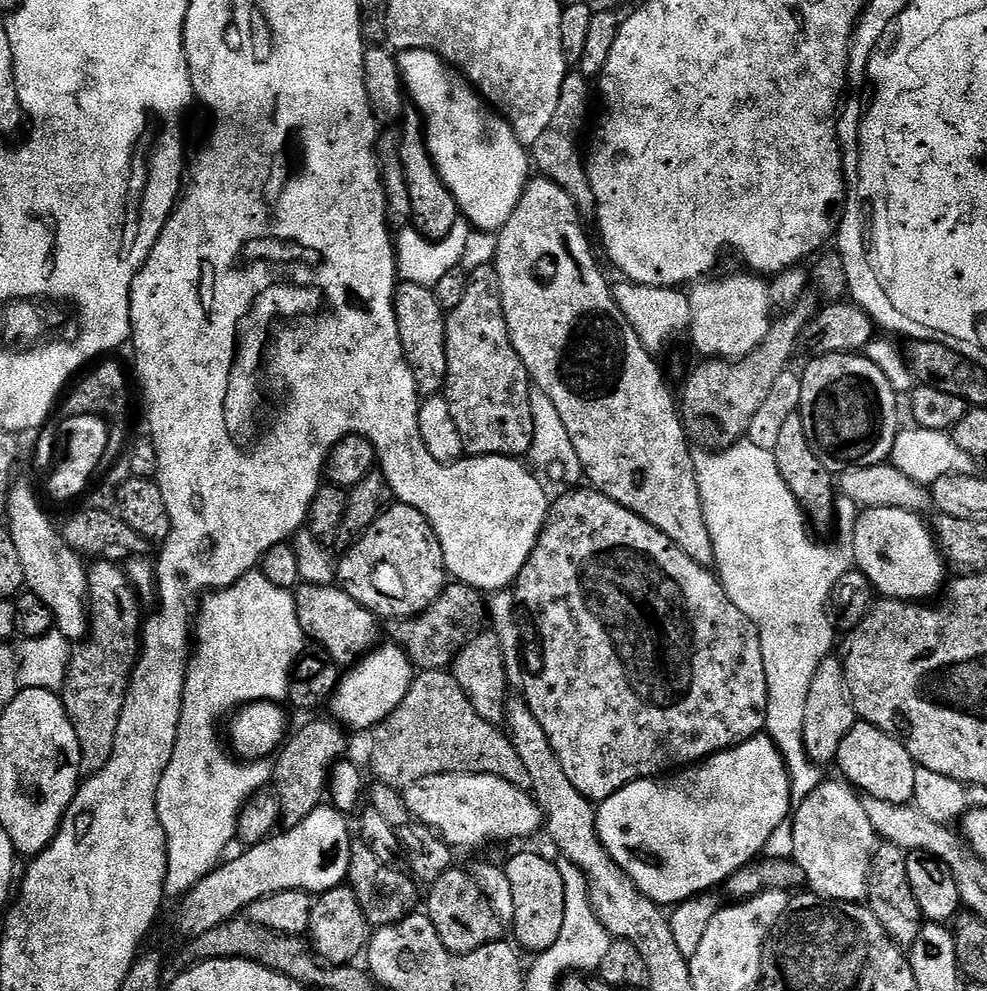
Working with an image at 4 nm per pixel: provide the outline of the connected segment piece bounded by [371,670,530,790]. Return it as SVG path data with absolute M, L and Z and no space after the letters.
M451 671L420 672L408 688L406 698L389 714L381 724L377 724L372 736L372 764L377 770L375 779L397 790L403 790L410 784L416 784L422 778L434 774L451 772L473 772L497 776L511 784L527 785L530 780L530 768L525 757L518 751L515 743L492 745L492 735L496 728L488 721L489 717L481 713L479 707L468 696L461 681Z

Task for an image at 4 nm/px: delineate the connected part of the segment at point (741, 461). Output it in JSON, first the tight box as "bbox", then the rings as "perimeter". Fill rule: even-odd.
{"bbox":[695,442,842,672],"perimeter":[[[739,442],[731,448],[701,455],[695,466],[700,509],[710,534],[712,559],[720,586],[758,633],[762,662],[792,664],[792,672],[816,672],[819,664],[833,651],[832,643],[838,635],[834,621],[828,617],[828,596],[840,583],[842,575],[835,550],[808,537],[810,524],[806,513],[784,485],[773,453],[760,450],[749,442]]]}

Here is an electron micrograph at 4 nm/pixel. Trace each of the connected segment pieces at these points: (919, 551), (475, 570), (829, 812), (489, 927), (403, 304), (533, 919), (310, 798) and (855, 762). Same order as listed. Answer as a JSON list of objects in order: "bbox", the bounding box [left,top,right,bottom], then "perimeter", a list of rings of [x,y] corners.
[{"bbox":[852,508,945,602],"perimeter":[[[870,508],[860,512],[860,521],[856,524],[856,533],[852,536],[852,552],[856,555],[856,564],[865,581],[881,592],[881,597],[905,602],[924,602],[927,596],[935,597],[941,591],[944,580],[945,561],[934,541],[927,523],[923,524],[915,511],[898,508]]]},{"bbox":[398,439,551,592],"perimeter":[[[422,439],[416,441],[420,446],[416,448],[416,464],[412,464],[412,472],[404,468],[404,496],[398,502],[418,510],[431,522],[442,547],[445,569],[455,581],[479,592],[509,589],[536,548],[548,518],[551,501],[538,480],[540,478],[517,457],[466,456],[456,462],[440,462],[428,452]]]},{"bbox":[791,782,878,902],"perimeter":[[[823,782],[795,809],[791,817],[791,832],[794,836],[792,860],[797,869],[808,879],[813,893],[825,900],[837,902],[860,902],[868,894],[868,870],[873,852],[878,845],[878,837],[870,824],[865,805],[856,798],[857,793],[847,783],[829,784]]]},{"bbox":[426,866,506,954],"perimeter":[[[456,866],[448,868],[444,871],[436,881],[430,884],[428,892],[428,908],[426,915],[432,920],[432,930],[435,936],[442,938],[442,942],[450,949],[450,951],[463,954],[473,952],[482,946],[492,944],[505,935],[506,928],[501,924],[498,916],[494,912],[487,897],[484,896],[482,890],[478,888],[472,880],[471,875],[467,871],[459,872]]]},{"bbox":[393,281,448,398],"perimeter":[[[403,281],[397,285],[393,300],[401,351],[414,374],[417,391],[424,398],[439,395],[448,377],[448,352],[445,350],[447,319],[433,294],[429,287]]]},{"bbox":[506,852,566,953],"perimeter":[[[520,852],[509,858],[506,871],[514,896],[515,943],[525,953],[544,952],[554,946],[554,942],[558,942],[558,934],[562,934],[562,918],[566,914],[566,894],[556,865],[536,852]]]},{"bbox":[274,720,348,829],"perimeter":[[[312,720],[296,733],[293,731],[275,757],[274,791],[280,800],[280,818],[285,829],[298,826],[302,818],[321,807],[329,787],[329,772],[336,761],[345,759],[347,752],[344,751],[348,748],[345,729],[339,723],[328,720]]]},{"bbox":[835,722,918,805],"perimeter":[[[857,722],[846,733],[838,747],[835,758],[835,767],[840,767],[840,772],[845,781],[853,789],[865,792],[865,797],[880,799],[882,802],[892,804],[911,805],[914,796],[914,776],[918,767],[907,747],[900,744],[895,735],[884,732],[872,724]]]}]

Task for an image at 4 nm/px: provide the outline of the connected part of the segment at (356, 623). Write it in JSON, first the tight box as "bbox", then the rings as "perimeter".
{"bbox":[294,582,378,666],"perimeter":[[[306,582],[295,591],[294,595],[298,622],[305,637],[315,645],[325,648],[338,666],[354,664],[375,647],[378,618],[368,608],[354,602],[354,598],[350,598],[342,588]]]}

